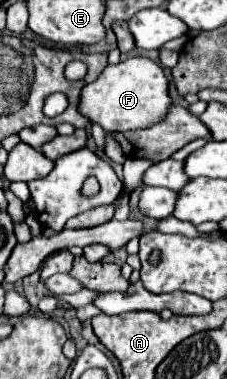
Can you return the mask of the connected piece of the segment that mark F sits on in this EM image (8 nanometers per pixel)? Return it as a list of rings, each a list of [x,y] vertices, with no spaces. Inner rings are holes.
[[[136,56],[118,64],[108,64],[94,82],[86,84],[86,88],[82,88],[78,110],[106,132],[126,132],[160,122],[166,116],[170,102],[164,70],[154,60]]]

